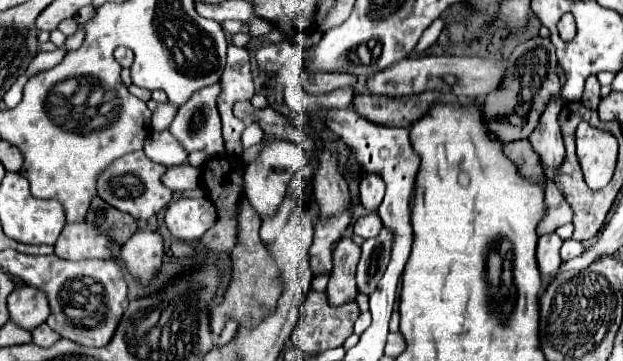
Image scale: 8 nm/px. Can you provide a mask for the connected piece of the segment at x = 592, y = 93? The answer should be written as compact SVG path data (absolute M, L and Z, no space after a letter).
M593 75L593 77L589 77L589 79L587 79L587 83L585 83L585 91L583 91L581 103L583 103L585 107L589 107L589 109L597 109L599 99L601 99L599 89L601 89L601 85L599 85L597 77L595 77L595 75Z

